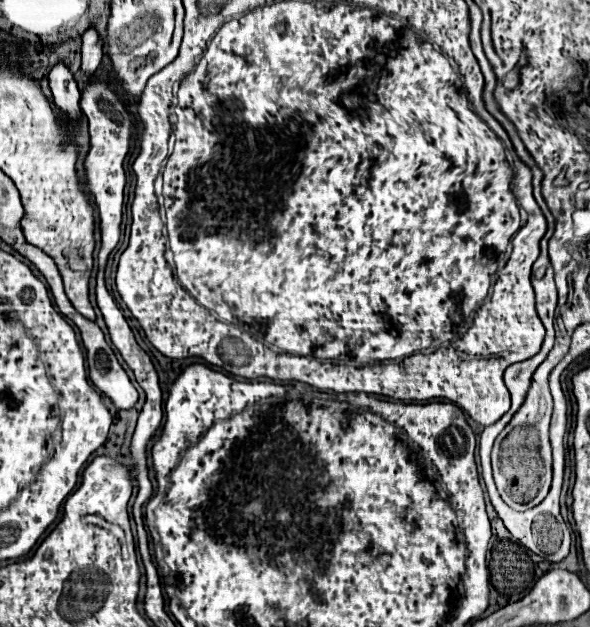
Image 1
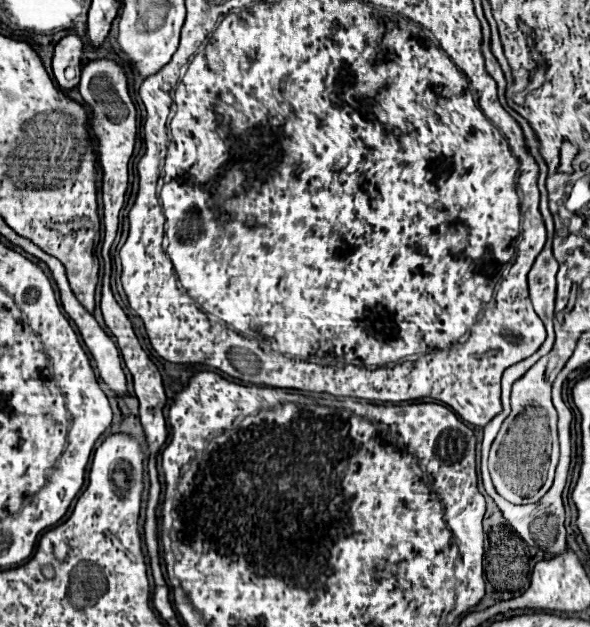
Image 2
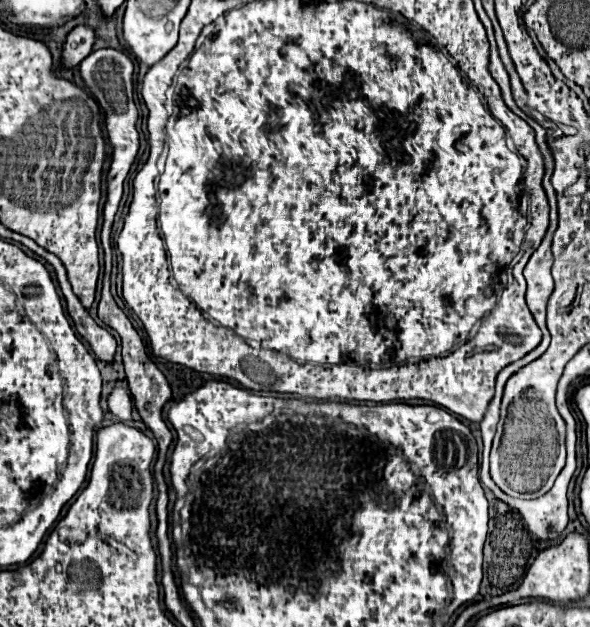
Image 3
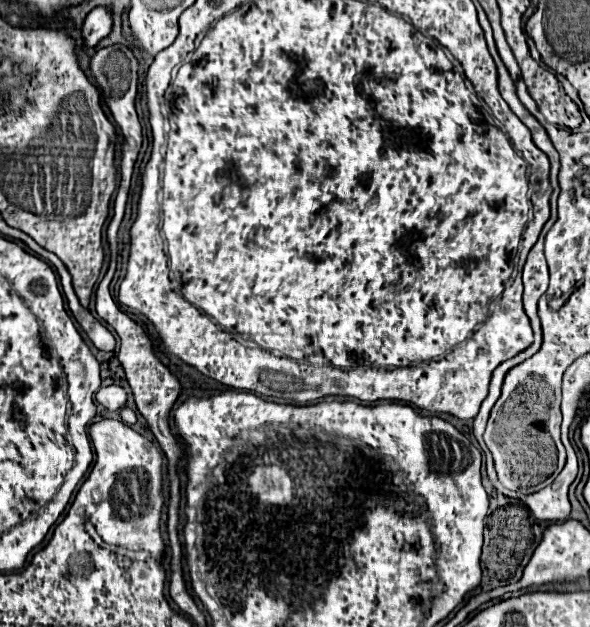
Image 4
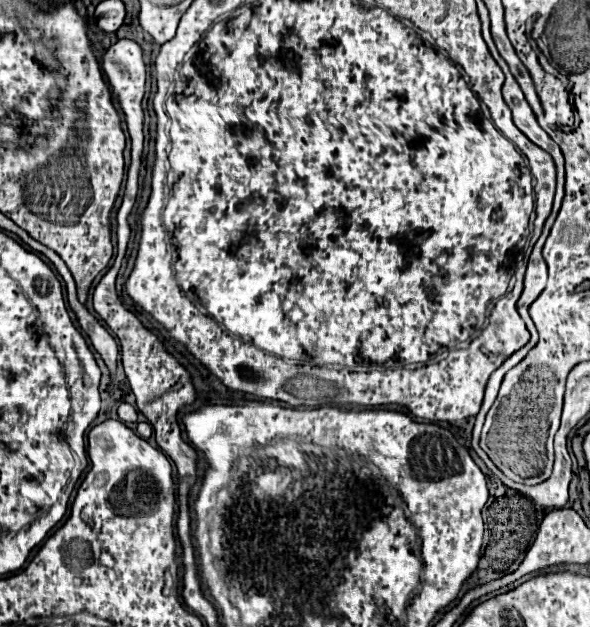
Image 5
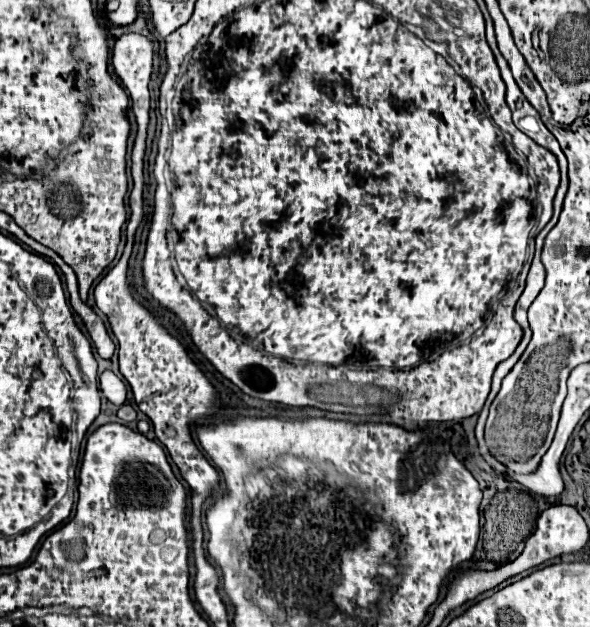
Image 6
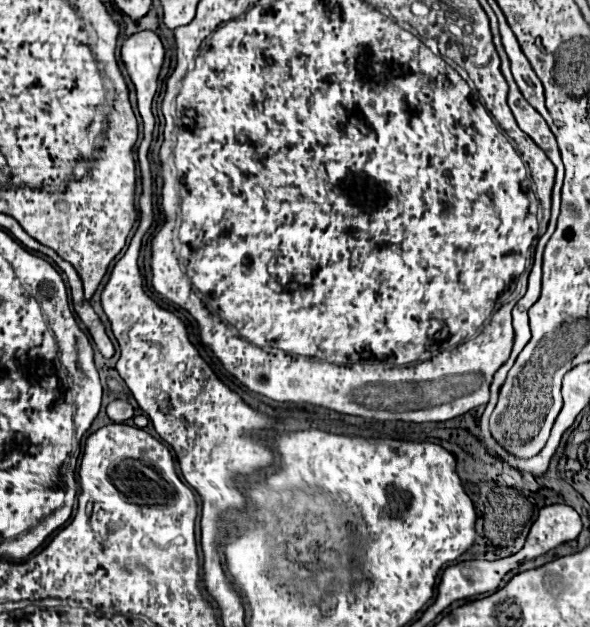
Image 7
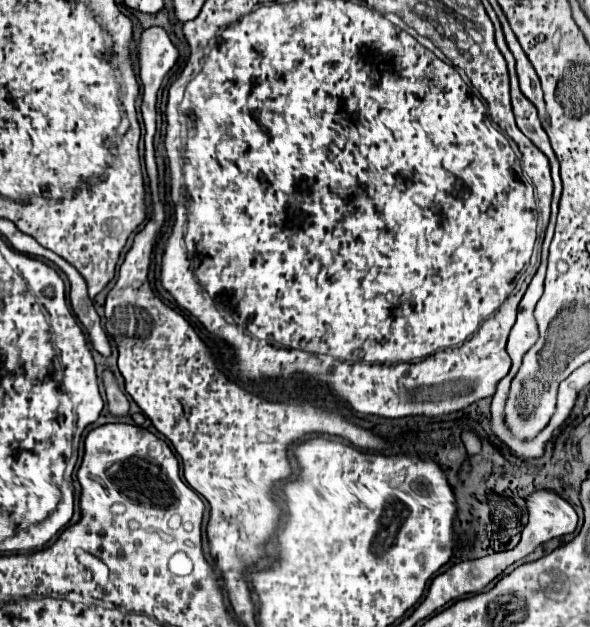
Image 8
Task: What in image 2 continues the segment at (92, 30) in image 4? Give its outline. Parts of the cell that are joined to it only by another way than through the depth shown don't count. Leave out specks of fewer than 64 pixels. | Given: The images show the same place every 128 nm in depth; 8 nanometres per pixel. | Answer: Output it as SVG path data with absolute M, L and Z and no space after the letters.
M74 34L62 38L56 44L52 66L54 66L54 78L58 82L58 88L64 92L70 92L72 88L78 86L80 54L82 54L82 42Z

